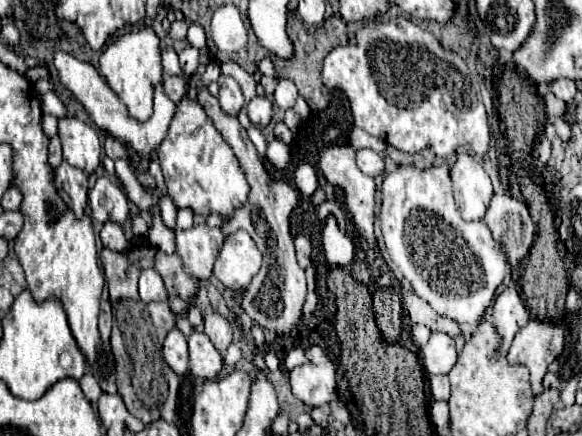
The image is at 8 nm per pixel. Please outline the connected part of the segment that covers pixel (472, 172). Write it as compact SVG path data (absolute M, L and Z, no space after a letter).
M457 153L451 167L455 203L465 221L481 221L489 209L493 195L491 179L483 165L469 153Z

